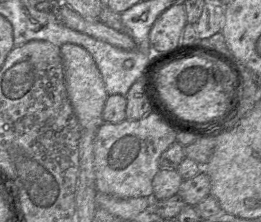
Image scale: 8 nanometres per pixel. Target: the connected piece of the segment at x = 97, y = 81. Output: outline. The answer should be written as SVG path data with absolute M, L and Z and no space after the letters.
M65 43L60 50L67 95L79 125L82 130L97 130L103 123L102 111L108 97L101 73L91 54L83 47Z

